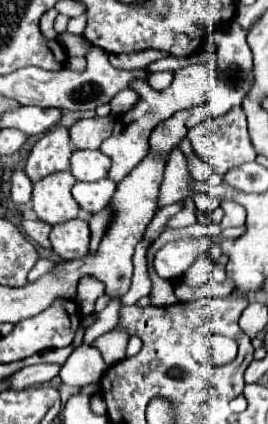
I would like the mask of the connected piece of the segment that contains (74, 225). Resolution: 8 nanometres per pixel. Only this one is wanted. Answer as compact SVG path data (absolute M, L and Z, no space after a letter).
M72 219L68 223L60 223L52 227L50 243L52 251L64 259L82 259L88 253L88 241L90 241L90 229L86 219Z

